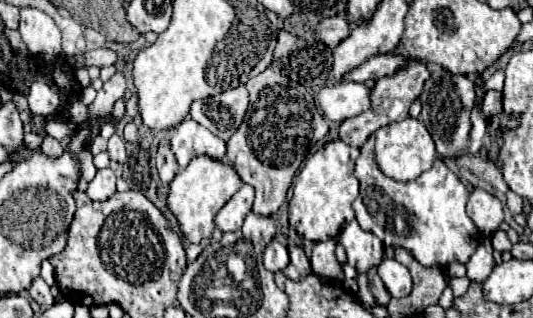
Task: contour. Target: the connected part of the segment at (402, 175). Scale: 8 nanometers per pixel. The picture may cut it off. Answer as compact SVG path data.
M405 118L395 124L387 124L375 132L375 154L381 172L397 182L417 180L423 172L427 172L435 162L435 142L421 120Z

